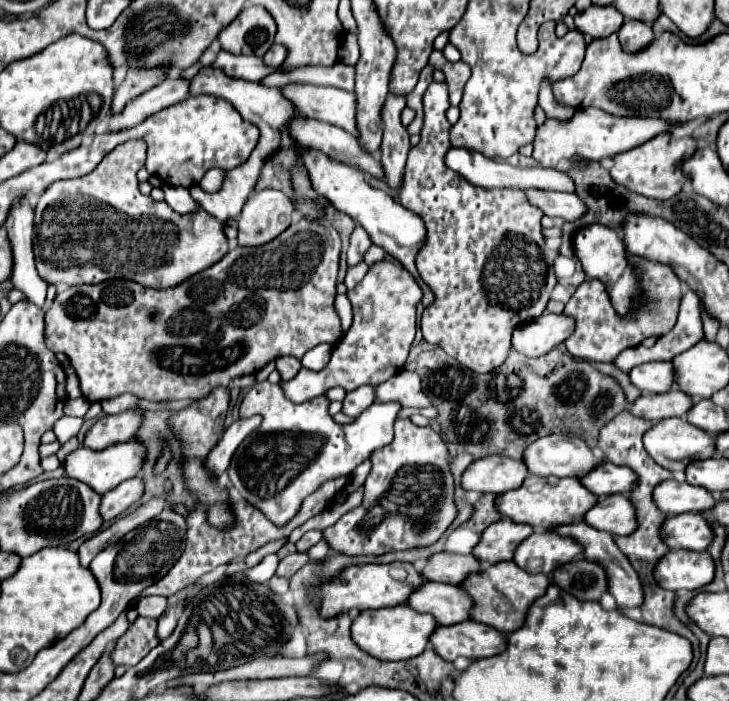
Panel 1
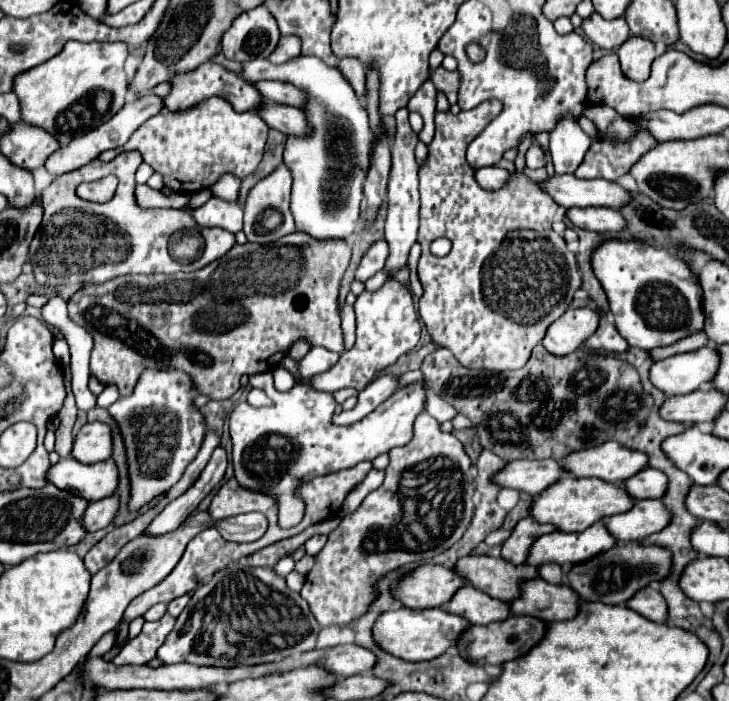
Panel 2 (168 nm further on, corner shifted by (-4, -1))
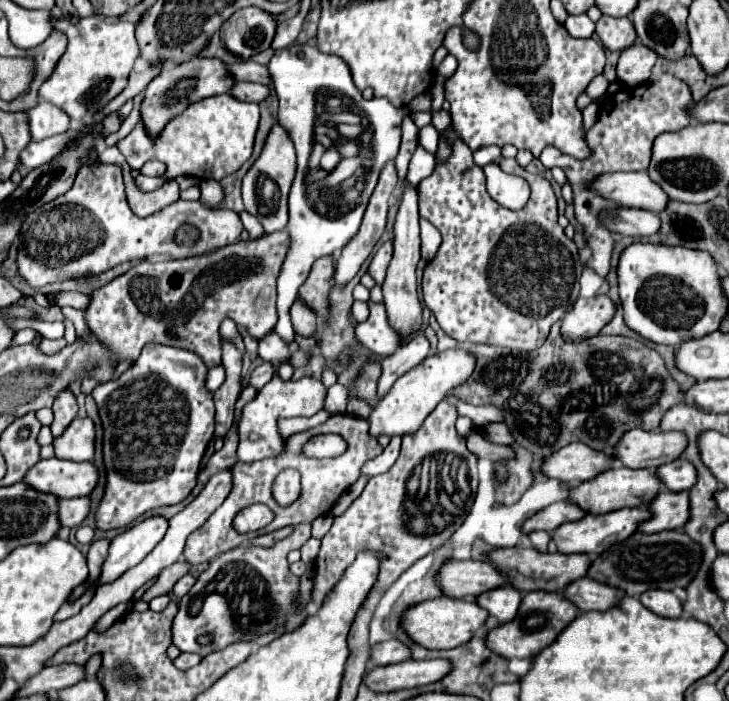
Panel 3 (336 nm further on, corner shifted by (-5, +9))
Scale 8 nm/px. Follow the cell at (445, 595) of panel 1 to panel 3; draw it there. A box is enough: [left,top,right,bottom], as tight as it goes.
[477,586,521,624]

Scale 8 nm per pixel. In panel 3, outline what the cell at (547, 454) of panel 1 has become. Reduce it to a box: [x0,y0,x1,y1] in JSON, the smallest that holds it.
[613,428,687,470]

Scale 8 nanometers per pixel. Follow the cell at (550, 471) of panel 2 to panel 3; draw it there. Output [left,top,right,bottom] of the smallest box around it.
[543,442,613,486]

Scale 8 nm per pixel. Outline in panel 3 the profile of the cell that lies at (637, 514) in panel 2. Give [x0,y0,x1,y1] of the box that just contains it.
[639,492,689,534]

